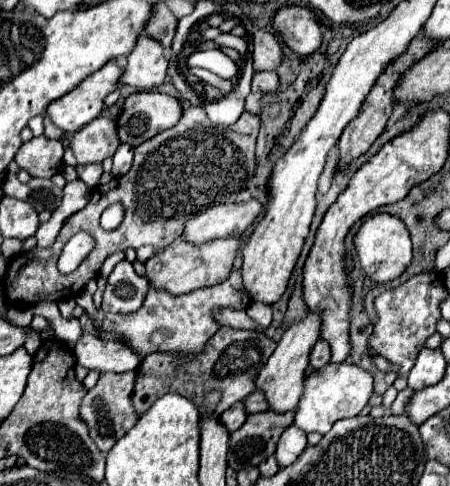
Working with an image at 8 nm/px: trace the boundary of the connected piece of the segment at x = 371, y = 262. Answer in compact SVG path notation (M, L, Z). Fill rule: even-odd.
M376 213L370 219L362 223L358 233L354 235L354 253L358 257L358 263L366 275L366 279L374 283L388 283L396 277L400 277L412 259L412 243L410 235L406 231L406 225L388 213Z

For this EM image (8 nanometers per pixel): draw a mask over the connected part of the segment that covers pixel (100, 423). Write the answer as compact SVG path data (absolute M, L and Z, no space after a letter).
M126 371L126 373L100 373L100 379L94 389L86 393L80 405L80 417L90 429L90 437L98 445L102 453L108 453L120 437L124 437L138 421L138 415L132 407L130 395L134 389L134 379L136 371Z

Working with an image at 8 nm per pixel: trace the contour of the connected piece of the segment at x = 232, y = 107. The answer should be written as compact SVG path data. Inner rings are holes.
M246 59L242 71L240 71L240 79L238 85L234 85L234 89L224 95L220 101L210 101L204 105L210 121L214 125L234 125L238 121L238 117L244 111L244 99L250 93L250 81L252 81L254 69L252 69L252 61Z

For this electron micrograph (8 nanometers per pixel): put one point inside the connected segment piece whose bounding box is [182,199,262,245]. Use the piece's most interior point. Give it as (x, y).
(228, 220)

